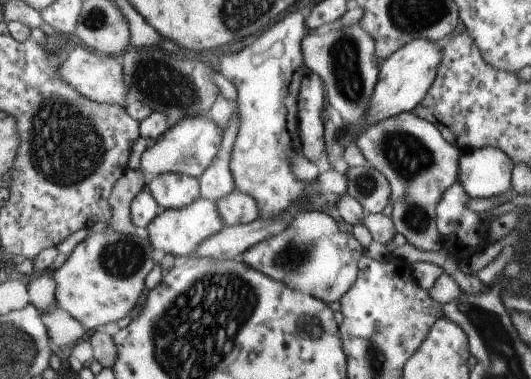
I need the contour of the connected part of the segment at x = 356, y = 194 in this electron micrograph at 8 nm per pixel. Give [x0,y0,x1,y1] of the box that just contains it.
[347,162,390,213]

